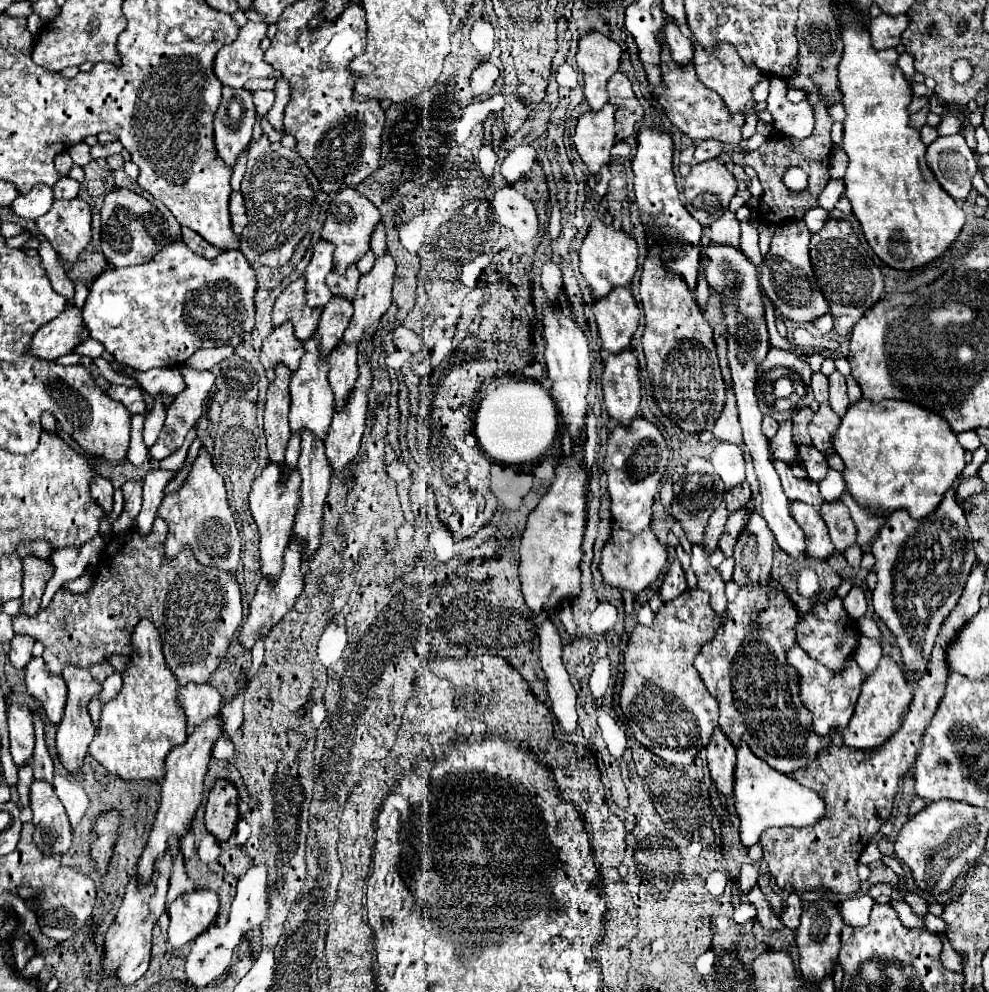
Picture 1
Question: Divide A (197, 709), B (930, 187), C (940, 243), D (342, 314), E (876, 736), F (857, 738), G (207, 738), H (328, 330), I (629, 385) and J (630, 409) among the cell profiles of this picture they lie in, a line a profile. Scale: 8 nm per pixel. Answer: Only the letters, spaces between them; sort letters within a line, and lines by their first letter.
A
B C
D H
E F
G
I J

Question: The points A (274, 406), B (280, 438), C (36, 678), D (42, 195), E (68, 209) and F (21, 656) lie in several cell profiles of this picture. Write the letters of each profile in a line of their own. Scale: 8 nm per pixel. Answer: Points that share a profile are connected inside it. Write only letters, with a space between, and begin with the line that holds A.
A B
C
D
E
F

